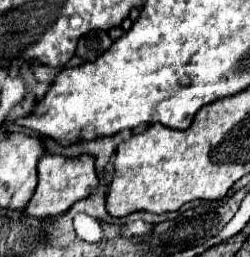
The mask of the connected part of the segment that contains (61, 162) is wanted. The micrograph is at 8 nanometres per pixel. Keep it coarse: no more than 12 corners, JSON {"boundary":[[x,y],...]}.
{"boundary":[[43,154],[25,214],[65,214],[99,184],[93,158]]}

